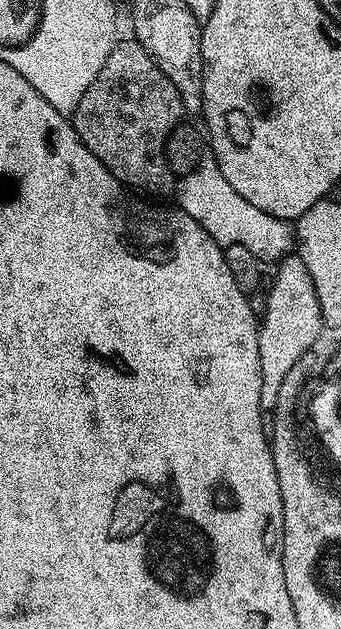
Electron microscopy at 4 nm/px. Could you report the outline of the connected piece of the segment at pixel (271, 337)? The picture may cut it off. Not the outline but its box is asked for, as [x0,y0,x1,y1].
[258,255,324,411]

